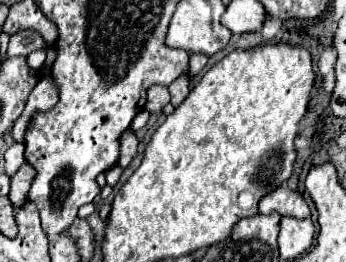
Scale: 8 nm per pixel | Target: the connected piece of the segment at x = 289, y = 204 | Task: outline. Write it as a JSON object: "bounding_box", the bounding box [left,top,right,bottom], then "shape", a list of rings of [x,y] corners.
{"bounding_box":[259,187,309,219],"shape":[[[277,187],[273,193],[267,193],[259,201],[259,213],[269,215],[271,211],[277,211],[281,215],[305,219],[309,217],[309,207],[299,191],[293,191],[289,187]]]}

